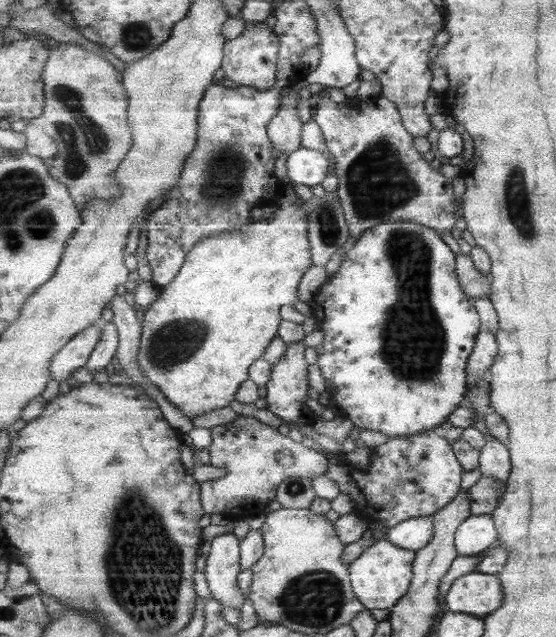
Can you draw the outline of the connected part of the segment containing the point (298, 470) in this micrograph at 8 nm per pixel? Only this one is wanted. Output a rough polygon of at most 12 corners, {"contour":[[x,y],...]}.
{"contour":[[253,416],[212,427],[206,513],[265,513],[324,454]]}

